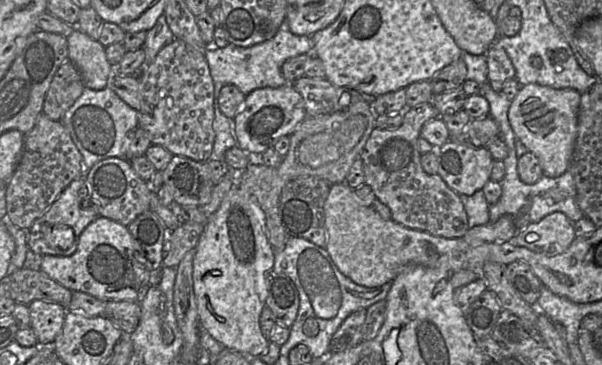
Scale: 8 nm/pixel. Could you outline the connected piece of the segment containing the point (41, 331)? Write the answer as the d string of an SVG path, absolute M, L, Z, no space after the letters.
M34 300L28 305L30 327L33 329L40 346L53 346L61 332L67 308L56 302Z

